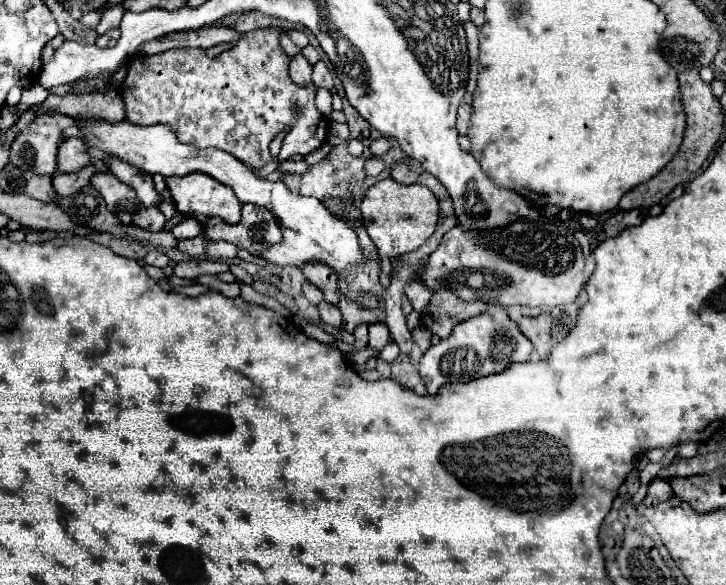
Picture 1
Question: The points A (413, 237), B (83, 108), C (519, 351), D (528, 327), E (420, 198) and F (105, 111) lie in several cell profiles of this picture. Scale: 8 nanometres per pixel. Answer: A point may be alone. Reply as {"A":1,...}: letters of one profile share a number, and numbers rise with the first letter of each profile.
{"A":1,"B":2,"C":3,"D":4,"E":1,"F":2}

